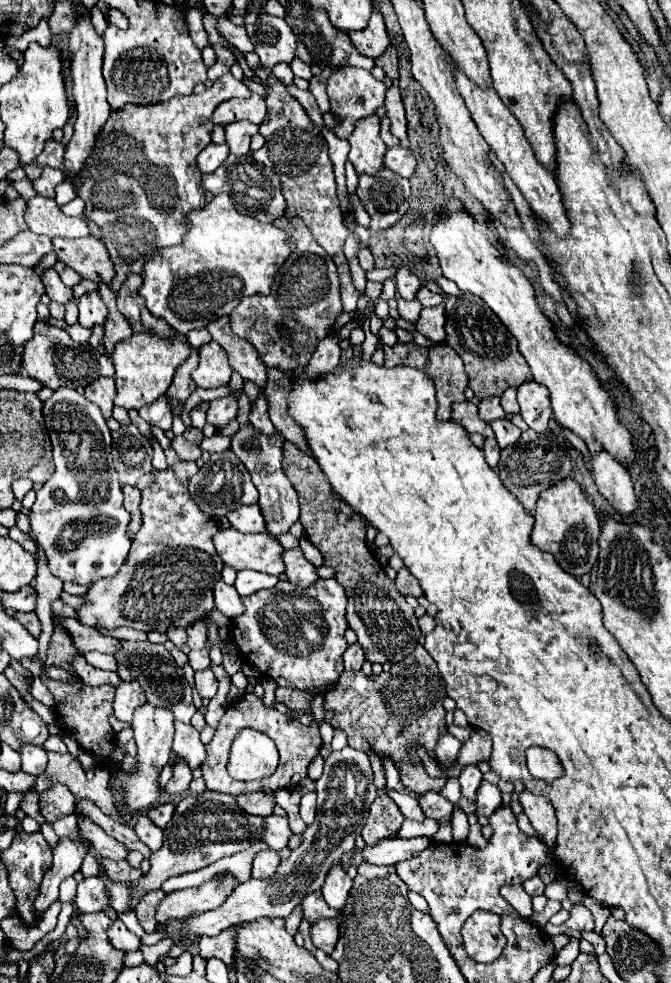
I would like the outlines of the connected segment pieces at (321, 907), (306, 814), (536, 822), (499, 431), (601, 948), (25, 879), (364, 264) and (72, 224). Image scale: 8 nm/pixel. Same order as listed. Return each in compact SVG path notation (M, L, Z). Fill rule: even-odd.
M313 892L313 894L307 894L303 900L303 916L313 924L319 918L335 918L337 914L333 912L333 908L327 906L321 892Z
M307 792L303 798L301 798L301 818L305 820L305 824L311 824L313 816L315 816L315 792Z
M523 792L519 796L519 802L531 820L531 826L541 834L543 842L555 842L557 836L557 818L555 808L549 800L543 800L543 796L535 796L529 792Z
M509 418L495 420L495 422L491 422L491 426L493 426L493 432L495 432L495 440L499 442L501 448L515 444L521 436L521 430Z
M581 932L581 938L589 940L593 944L593 948L595 948L597 954L603 954L605 952L605 940L603 940L601 934L597 934L597 932Z
M17 834L13 838L13 844L7 850L3 850L1 860L5 862L7 872L9 872L9 886L13 888L13 892L17 896L17 910L19 910L21 920L25 924L35 924L33 902L35 902L37 892L39 892L39 880L45 876L47 868L51 868L53 850L45 842L43 834Z
M359 246L359 266L365 270L365 272L369 272L369 270L373 270L375 266L373 266L373 254L369 252L369 248L365 248L365 246Z
M35 196L27 202L25 222L31 232L37 236L49 236L49 238L83 238L91 236L89 226L83 218L69 218L61 212L55 200Z

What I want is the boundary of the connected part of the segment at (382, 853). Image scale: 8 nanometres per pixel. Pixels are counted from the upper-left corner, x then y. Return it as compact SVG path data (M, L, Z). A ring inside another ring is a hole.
M419 836L419 838L411 838L411 840L403 840L403 838L383 838L373 846L365 846L361 850L365 862L369 864L377 864L377 866L395 866L397 862L409 860L411 856L415 856L415 852L427 848L433 842L433 838L427 836Z

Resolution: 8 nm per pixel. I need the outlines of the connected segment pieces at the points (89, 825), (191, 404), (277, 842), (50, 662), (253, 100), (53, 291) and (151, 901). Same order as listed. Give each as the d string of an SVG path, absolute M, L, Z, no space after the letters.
M79 814L77 826L79 826L81 836L91 842L91 846L95 848L95 852L99 856L105 856L105 858L111 858L111 860L121 860L121 858L127 856L127 848L123 844L119 844L115 838L107 836L105 830L101 826L97 826L95 822L91 822L89 818Z
M228 384L225 386L222 386L218 389L202 389L197 387L192 394L189 396L189 398L185 401L185 408L182 414L182 419L185 425L190 428L191 422L189 418L189 412L197 405L199 402L214 400L219 397L225 397L229 395L229 386Z
M267 816L265 824L267 824L267 830L263 834L263 842L267 842L271 846L271 850L285 848L289 842L289 836L291 836L287 816Z
M53 612L53 618L55 618L55 632L53 632L51 642L49 642L49 650L47 650L45 664L47 664L47 668L57 666L57 668L63 668L67 672L75 672L71 662L73 662L75 656L83 656L83 654L75 648L71 634L63 628L61 616Z
M251 94L249 98L231 98L227 102L221 102L213 112L213 122L223 126L237 120L249 120L253 124L261 124L265 114L267 114L265 100L259 94Z
M51 268L45 270L43 276L41 276L41 280L43 280L45 292L47 292L47 296L49 296L51 300L55 300L55 302L59 302L59 304L69 304L69 302L75 300L73 288L67 288L67 286L61 282L61 278L57 276L55 270L51 270Z
M151 890L147 892L147 896L141 898L141 902L135 906L135 912L137 912L137 918L143 926L145 932L153 932L155 926L157 926L157 920L155 920L155 912L157 912L157 904L161 904L161 900L165 898L165 892L163 890Z

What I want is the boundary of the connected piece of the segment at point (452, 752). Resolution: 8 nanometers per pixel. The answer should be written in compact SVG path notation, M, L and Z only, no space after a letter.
M445 732L437 740L435 758L443 758L445 764L451 764L455 760L455 756L459 754L459 748L461 748L461 742L455 736L451 736L449 732Z

